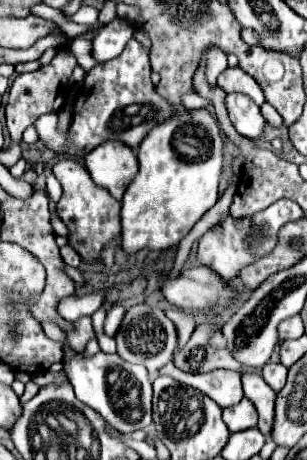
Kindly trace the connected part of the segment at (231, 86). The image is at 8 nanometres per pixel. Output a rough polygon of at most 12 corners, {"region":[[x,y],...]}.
{"region":[[227,68],[217,86],[227,94],[247,94],[259,106],[265,94],[247,72]]}

